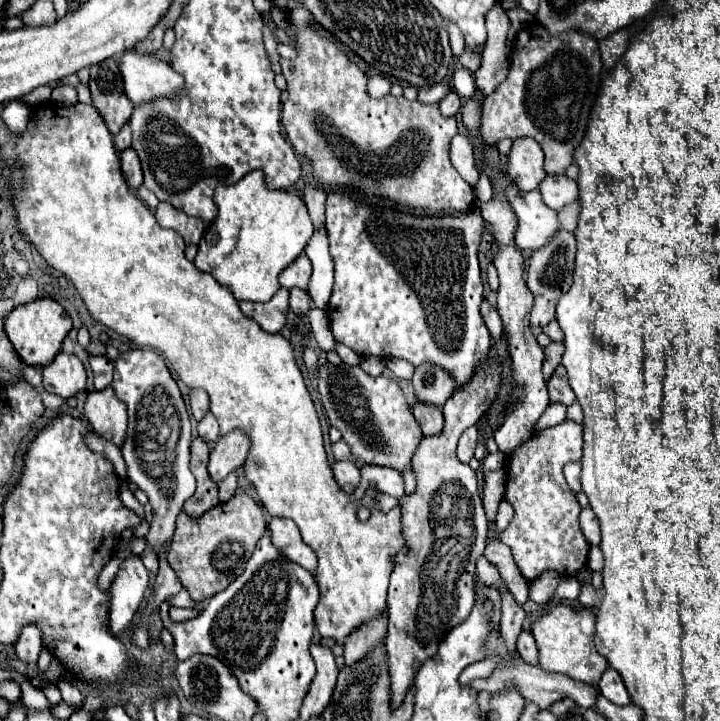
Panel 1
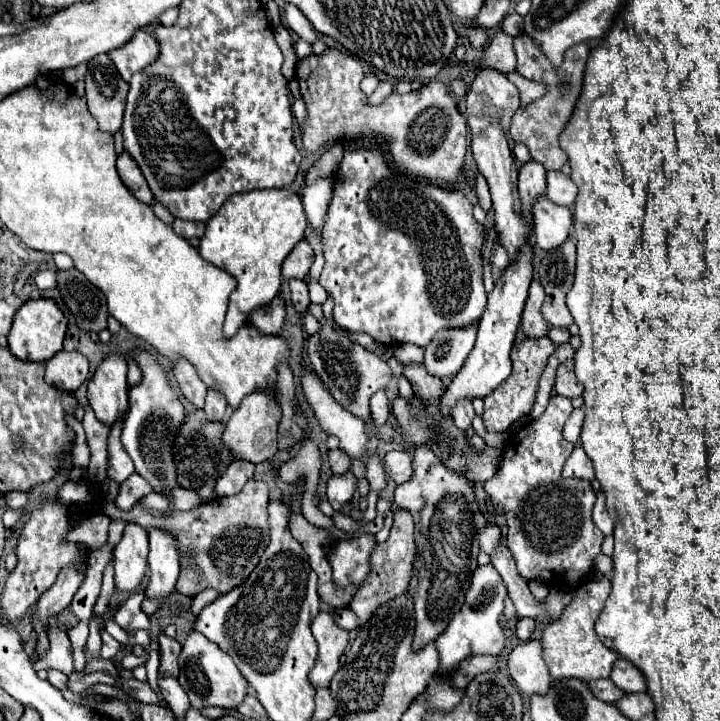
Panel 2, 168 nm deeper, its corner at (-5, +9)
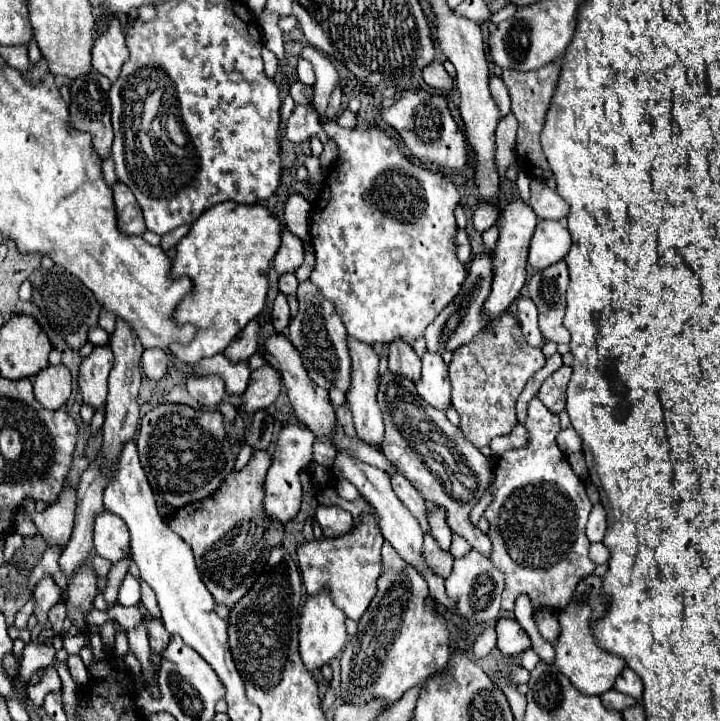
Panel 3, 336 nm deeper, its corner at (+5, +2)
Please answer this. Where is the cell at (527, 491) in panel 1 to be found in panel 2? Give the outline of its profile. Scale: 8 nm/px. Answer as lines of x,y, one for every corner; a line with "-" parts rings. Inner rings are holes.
551,397
547,411
539,419
509,437
499,471
493,479
485,481
491,503
497,503
507,515
509,551
517,563
519,575
527,581
541,579
551,583
563,579
571,585
579,585
587,573
591,573
595,555
601,553
605,535
591,521
591,509
595,505
591,485
561,475
563,463
575,447
563,437
563,425
571,411
573,407
567,397

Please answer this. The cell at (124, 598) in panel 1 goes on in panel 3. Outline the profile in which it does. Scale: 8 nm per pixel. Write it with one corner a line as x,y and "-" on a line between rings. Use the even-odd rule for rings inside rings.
109,510
99,512
93,524
93,544
95,552
113,564
129,556
129,532
125,522

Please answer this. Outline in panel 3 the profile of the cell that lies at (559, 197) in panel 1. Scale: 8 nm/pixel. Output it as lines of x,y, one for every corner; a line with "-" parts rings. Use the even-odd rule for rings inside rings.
541,178
531,180
531,206
539,220
563,220
569,212
569,204

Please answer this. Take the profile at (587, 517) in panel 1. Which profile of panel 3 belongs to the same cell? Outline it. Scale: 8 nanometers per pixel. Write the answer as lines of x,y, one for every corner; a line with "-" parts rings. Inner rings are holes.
597,502
589,514
589,520
587,520
589,542
601,542
605,536
605,530
607,530
607,516
605,516
601,502

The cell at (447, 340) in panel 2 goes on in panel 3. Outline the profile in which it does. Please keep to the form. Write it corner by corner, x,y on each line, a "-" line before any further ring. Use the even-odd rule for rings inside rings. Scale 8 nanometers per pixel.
483,254
483,256
473,258
459,294
453,298
453,302
449,302
445,306
445,310
441,310
441,314
425,330
427,350
439,352
439,354
443,354
445,350
453,352
457,346
469,342
469,338
473,338
477,332
481,332
481,328
487,322
485,312
483,312
483,304
485,304
487,296
491,294
491,282
493,282
493,254

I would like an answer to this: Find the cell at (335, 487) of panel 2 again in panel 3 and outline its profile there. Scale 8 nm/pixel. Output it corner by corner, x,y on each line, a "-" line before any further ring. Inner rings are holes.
319,506
315,514
319,526
323,528
325,538
337,538
347,534
353,528
353,518
349,512
337,506

